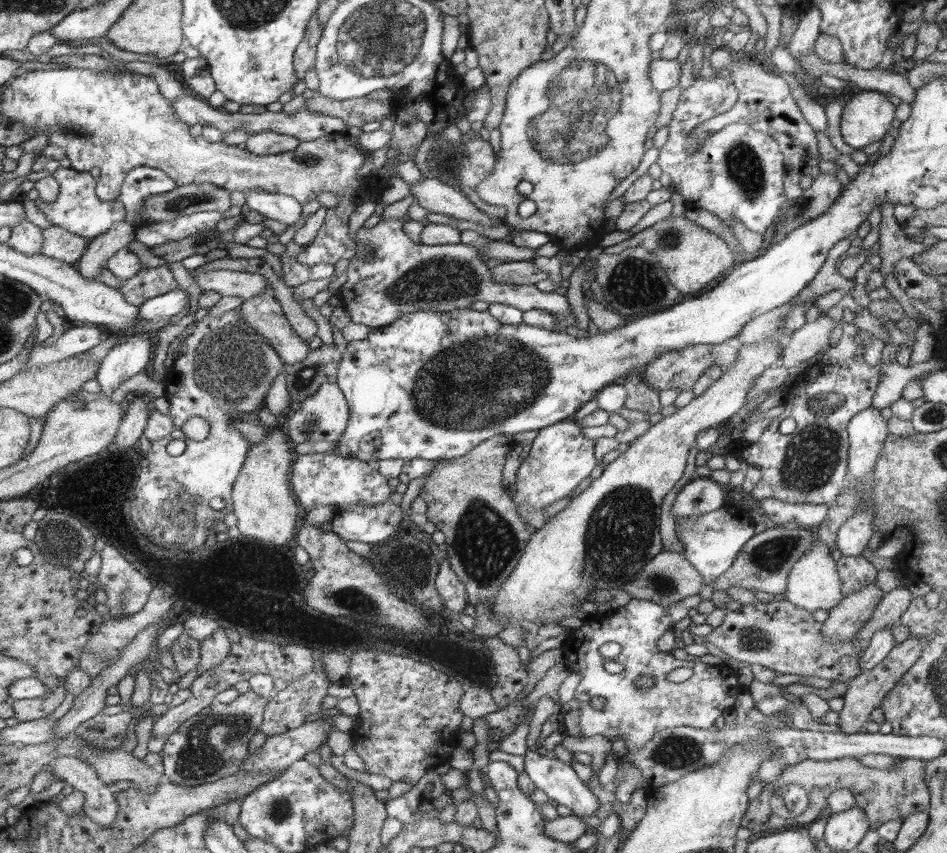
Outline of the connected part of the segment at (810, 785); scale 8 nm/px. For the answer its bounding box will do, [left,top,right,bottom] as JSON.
[743,758,930,836]

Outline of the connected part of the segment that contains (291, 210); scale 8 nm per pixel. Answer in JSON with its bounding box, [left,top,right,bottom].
[245,190,303,226]

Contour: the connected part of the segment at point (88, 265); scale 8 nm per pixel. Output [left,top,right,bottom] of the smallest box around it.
[76,221,135,279]

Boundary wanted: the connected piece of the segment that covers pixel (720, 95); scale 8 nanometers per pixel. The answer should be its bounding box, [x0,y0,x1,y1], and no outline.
[657,29,786,234]

